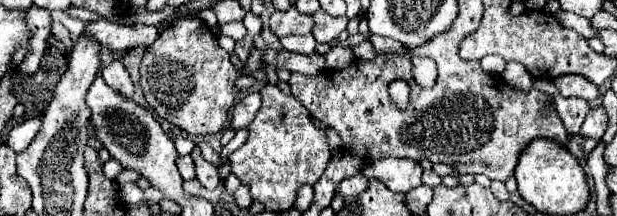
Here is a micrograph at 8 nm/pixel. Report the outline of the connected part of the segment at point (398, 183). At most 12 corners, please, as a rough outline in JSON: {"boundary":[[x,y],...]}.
{"boundary":[[385,158],[365,164],[367,178],[379,178],[391,192],[421,186],[415,160]]}

